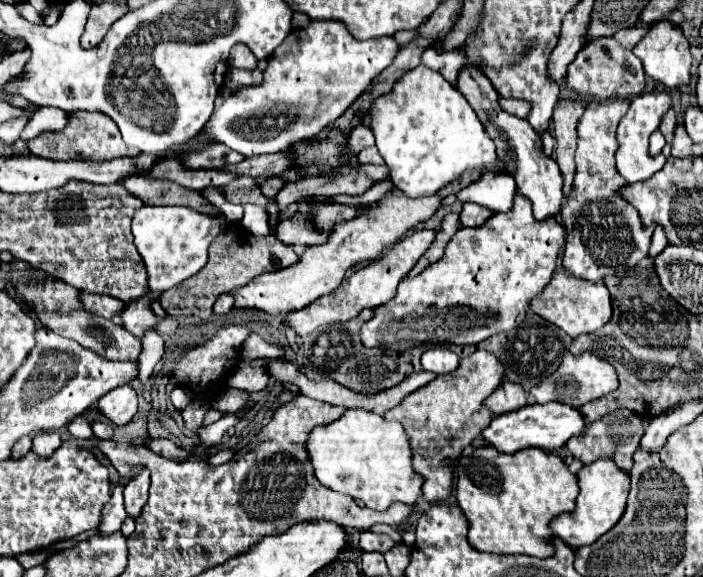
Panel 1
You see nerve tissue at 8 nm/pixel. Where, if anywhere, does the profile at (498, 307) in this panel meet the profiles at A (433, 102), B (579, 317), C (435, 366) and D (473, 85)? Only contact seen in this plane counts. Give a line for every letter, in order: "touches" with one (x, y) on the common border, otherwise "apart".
A: touches (509, 210)
B: touches (540, 292)
C: touches (438, 344)
D: touches (532, 211)

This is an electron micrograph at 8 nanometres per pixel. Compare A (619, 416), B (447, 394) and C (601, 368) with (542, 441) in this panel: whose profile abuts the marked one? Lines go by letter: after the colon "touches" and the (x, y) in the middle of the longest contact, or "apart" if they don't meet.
A: touches (575, 436)
B: touches (485, 426)
C: touches (555, 401)

